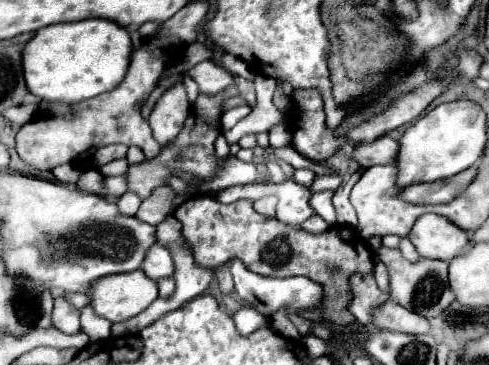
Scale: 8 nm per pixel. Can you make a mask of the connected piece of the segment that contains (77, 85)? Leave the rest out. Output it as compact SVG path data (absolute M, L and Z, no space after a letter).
M88 18L44 26L24 48L24 78L34 96L74 104L114 90L126 76L132 56L128 30L112 20Z

